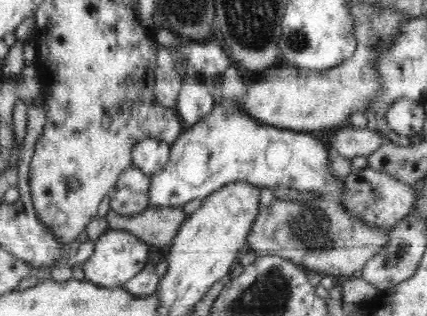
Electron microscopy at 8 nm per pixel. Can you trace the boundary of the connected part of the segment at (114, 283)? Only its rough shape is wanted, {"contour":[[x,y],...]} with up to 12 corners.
{"contour":[[108,229],[82,264],[84,280],[122,287],[148,262],[132,233]]}

